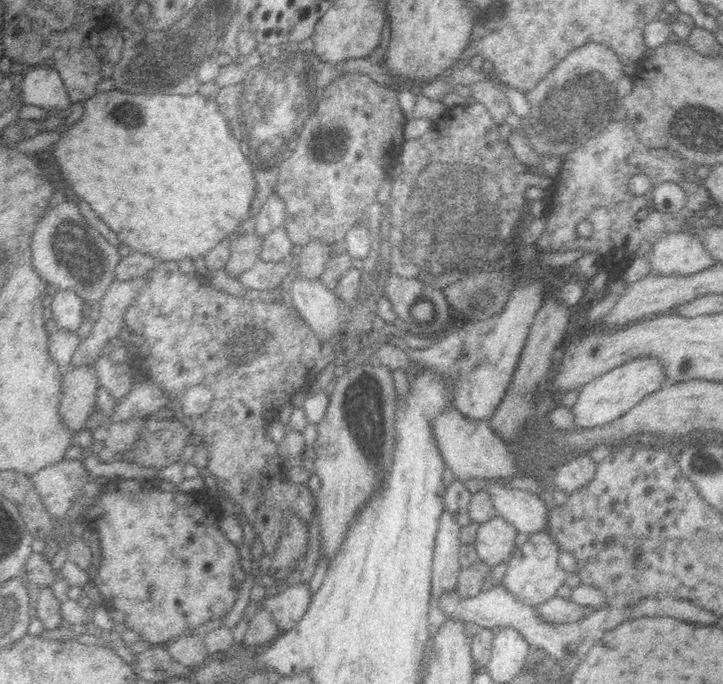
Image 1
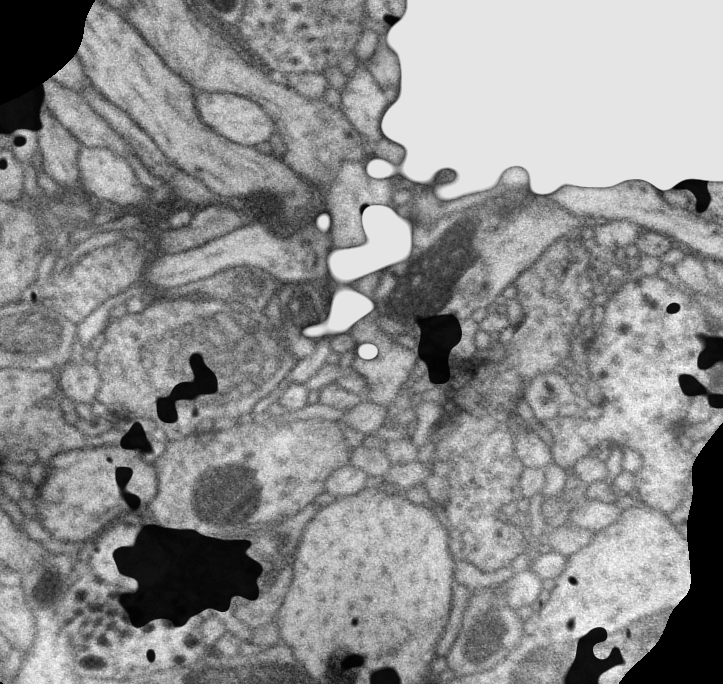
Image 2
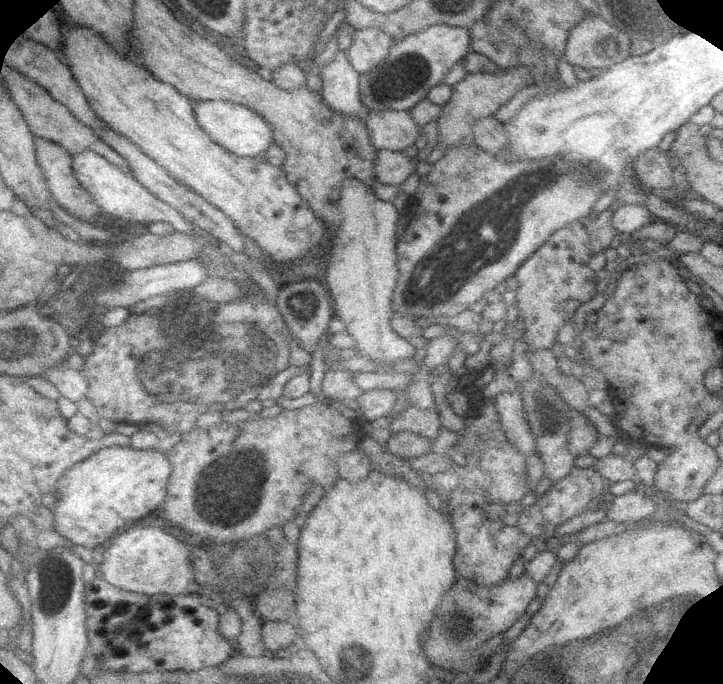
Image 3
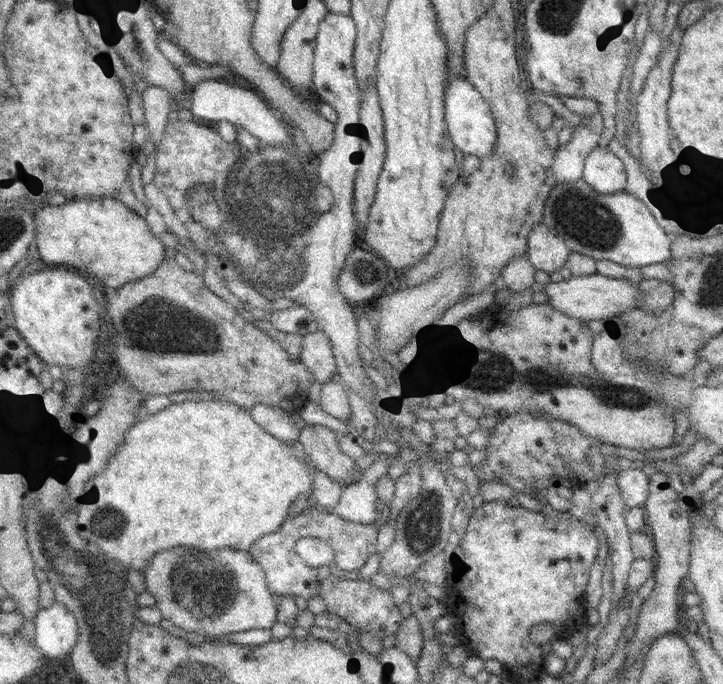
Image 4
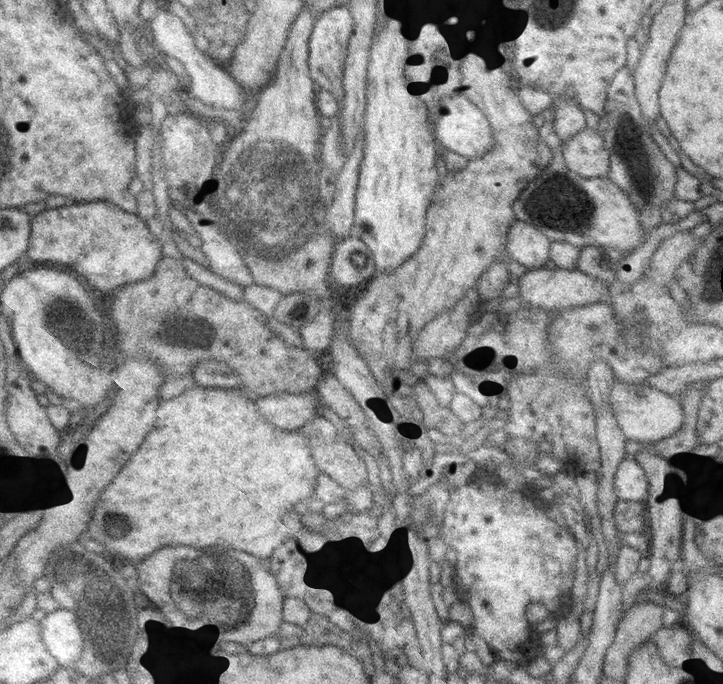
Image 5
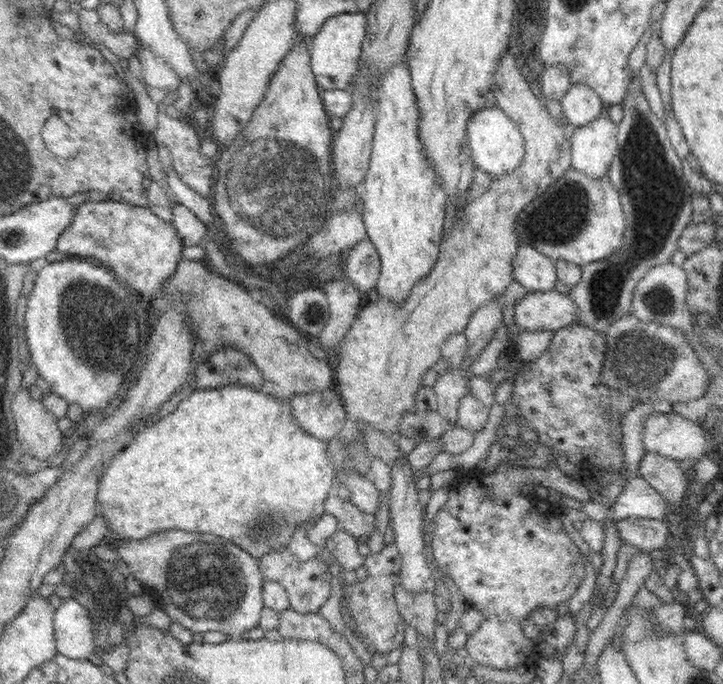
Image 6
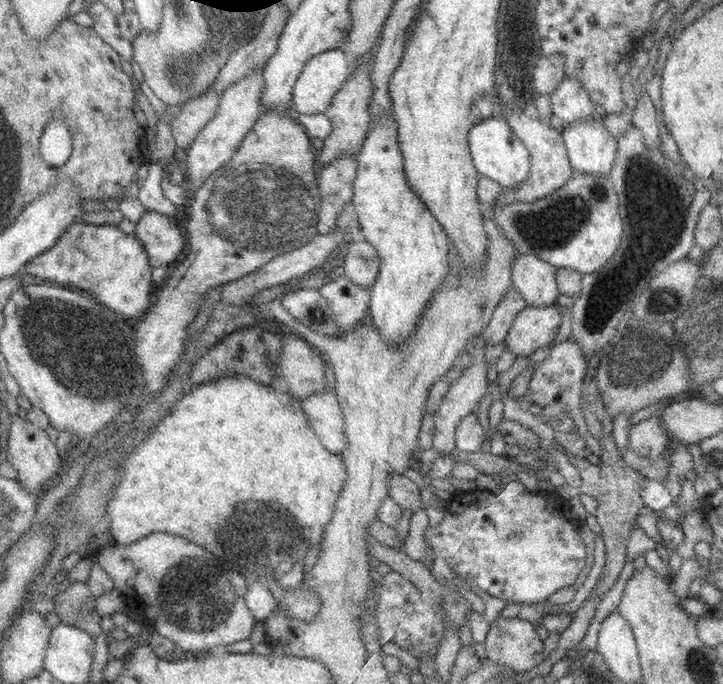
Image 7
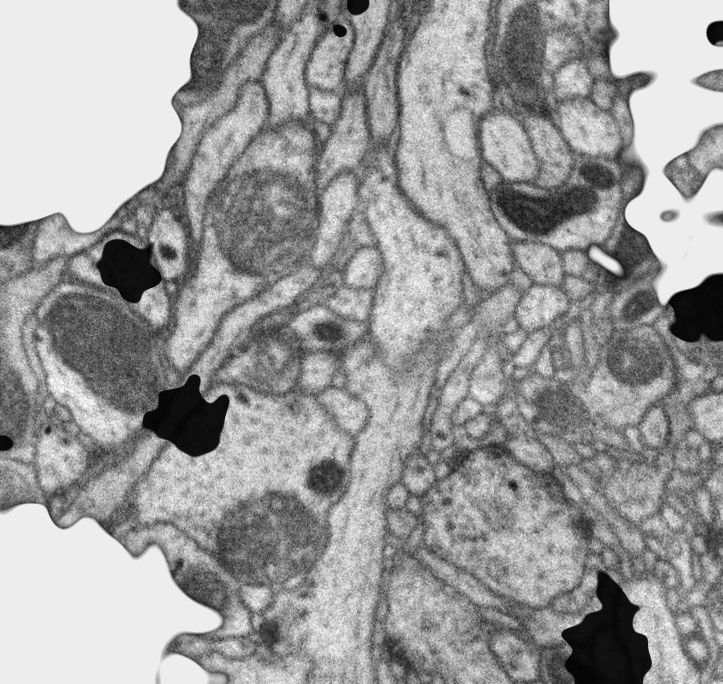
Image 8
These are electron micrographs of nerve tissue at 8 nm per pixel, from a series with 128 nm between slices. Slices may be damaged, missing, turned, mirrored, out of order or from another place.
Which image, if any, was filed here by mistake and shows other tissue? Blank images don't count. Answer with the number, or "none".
none

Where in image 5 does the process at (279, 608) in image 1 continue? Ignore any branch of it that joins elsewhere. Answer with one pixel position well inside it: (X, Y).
(632, 485)

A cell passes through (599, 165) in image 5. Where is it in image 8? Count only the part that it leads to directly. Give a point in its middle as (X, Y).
(589, 131)

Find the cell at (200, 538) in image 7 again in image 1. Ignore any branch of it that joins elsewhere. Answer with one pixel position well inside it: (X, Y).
(162, 171)

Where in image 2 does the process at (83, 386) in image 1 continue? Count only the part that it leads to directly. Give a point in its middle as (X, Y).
(597, 514)

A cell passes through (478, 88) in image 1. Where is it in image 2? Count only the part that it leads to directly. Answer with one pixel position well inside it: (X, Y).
(82, 380)

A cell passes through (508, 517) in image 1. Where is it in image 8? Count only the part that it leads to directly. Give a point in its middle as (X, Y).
(574, 79)

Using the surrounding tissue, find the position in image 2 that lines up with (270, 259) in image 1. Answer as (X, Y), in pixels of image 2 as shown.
(373, 459)

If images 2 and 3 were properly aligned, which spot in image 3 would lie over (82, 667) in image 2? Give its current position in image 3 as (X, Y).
(92, 670)

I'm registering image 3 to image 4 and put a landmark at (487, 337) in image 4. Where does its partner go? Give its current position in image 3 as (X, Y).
(438, 237)

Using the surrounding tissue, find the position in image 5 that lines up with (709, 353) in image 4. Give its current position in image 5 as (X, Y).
(706, 345)

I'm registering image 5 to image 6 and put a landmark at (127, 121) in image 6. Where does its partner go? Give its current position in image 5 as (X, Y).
(126, 119)

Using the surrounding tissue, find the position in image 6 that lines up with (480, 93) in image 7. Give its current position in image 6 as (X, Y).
(491, 86)

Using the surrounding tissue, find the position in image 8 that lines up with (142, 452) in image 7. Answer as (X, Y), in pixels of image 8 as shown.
(158, 450)

